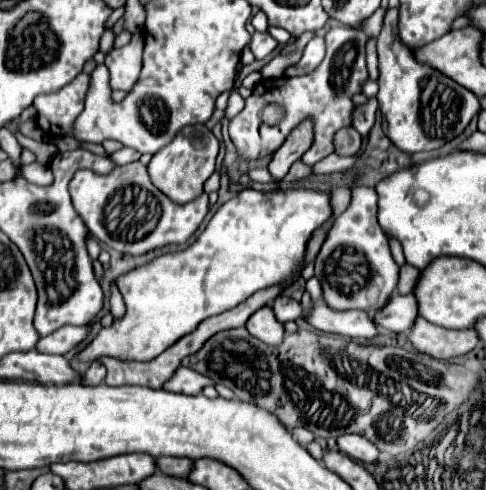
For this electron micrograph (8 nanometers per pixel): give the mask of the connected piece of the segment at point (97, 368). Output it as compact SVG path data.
M93 362L93 364L91 364L91 368L85 372L83 380L85 380L85 384L89 384L89 386L101 384L101 382L105 380L105 366L103 366L103 364L99 364L99 362Z

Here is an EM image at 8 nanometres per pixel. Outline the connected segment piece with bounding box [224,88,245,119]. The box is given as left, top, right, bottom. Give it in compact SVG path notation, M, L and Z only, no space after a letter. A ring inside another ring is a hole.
M237 89L231 91L227 108L224 112L224 116L227 119L231 119L236 116L245 106L245 100L240 96Z

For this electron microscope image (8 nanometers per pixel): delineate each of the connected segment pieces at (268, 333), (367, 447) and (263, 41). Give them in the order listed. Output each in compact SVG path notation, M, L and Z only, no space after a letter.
M263 306L261 310L257 310L249 322L247 322L247 330L259 338L261 342L269 344L269 346L277 346L281 344L281 340L285 338L285 328L281 322L277 322L277 318L273 316L273 308L271 306Z
M345 434L337 438L337 446L343 454L347 454L349 458L357 460L357 462L369 462L369 464L377 464L381 458L381 452L377 450L375 444L371 444L369 440L365 440L365 436L361 434Z
M255 32L251 38L251 50L257 60L263 60L277 48L277 40L273 40L267 32Z

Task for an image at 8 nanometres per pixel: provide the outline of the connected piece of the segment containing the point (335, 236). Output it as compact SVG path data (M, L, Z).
M357 186L353 190L351 206L333 222L315 258L315 278L321 280L323 300L329 308L357 308L373 314L389 302L389 296L397 290L399 266L395 264L389 250L389 240L377 222L375 188Z

